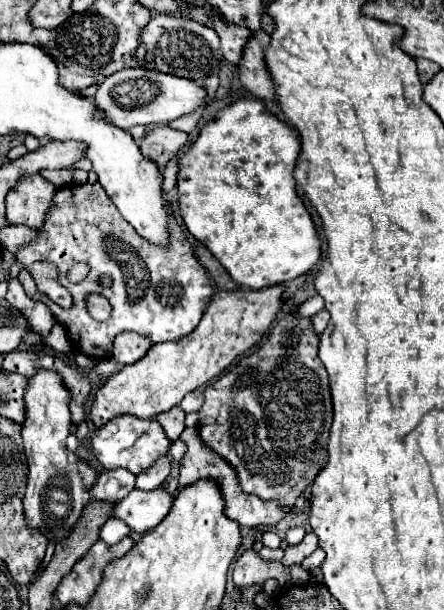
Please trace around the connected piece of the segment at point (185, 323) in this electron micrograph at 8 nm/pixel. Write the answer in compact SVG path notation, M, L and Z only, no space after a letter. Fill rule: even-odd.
M100 182L62 186L54 192L52 202L54 204L46 212L44 226L38 230L38 238L16 250L16 260L24 268L18 274L18 280L32 300L44 302L52 310L56 320L66 328L72 348L94 360L104 360L112 356L112 340L120 332L136 330L152 342L170 342L184 338L198 326L208 302L212 300L214 288L210 286L206 270L194 258L192 248L174 218L170 218L170 248L158 248L140 238L136 230L118 214L118 208L110 202ZM40 260L50 260L60 268L60 282L72 294L72 306L68 310L38 292L26 266ZM78 262L84 262L90 272L82 282L72 284L68 280L68 270ZM102 274L112 276L112 288L98 286L98 278ZM88 294L102 294L110 300L112 316L106 322L98 322L88 314Z

